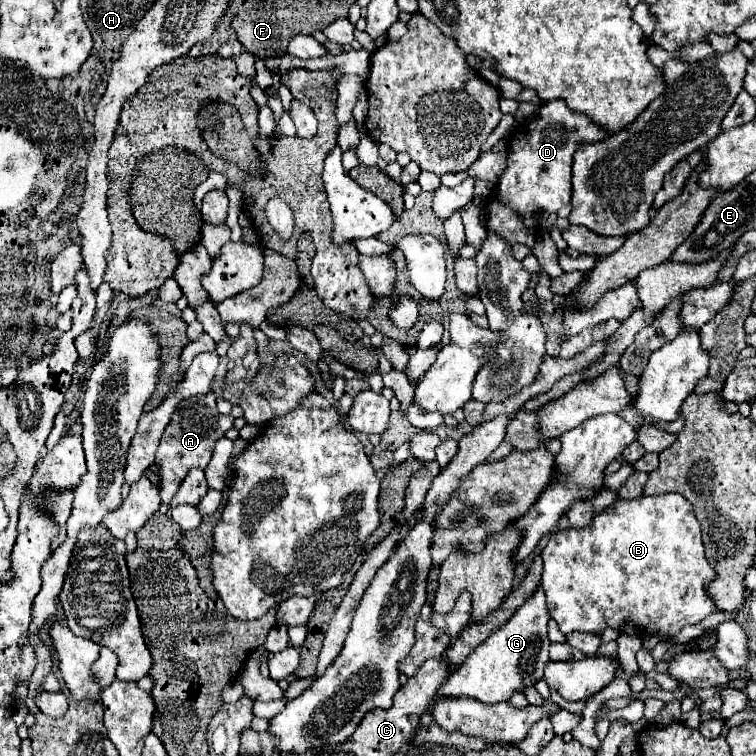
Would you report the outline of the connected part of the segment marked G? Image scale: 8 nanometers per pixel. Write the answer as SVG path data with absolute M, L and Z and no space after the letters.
M542 586L534 590L534 596L514 612L514 616L494 632L494 636L488 636L474 652L460 664L458 670L454 670L448 678L448 682L440 688L438 698L442 696L470 696L486 704L494 702L506 702L512 692L522 692L522 688L532 686L538 678L542 678L544 664L548 658L548 646L552 644L546 634L546 624L550 616L546 610L546 600Z

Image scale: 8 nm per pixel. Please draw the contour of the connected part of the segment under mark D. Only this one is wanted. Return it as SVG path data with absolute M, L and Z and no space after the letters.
M552 100L552 102L544 102L540 106L540 114L536 118L532 118L526 126L522 126L514 138L510 140L510 152L508 152L508 166L504 170L504 174L498 180L496 186L496 198L500 200L502 206L486 206L484 208L484 216L486 216L486 228L498 232L502 238L506 238L510 244L514 242L522 242L528 244L532 248L534 244L534 226L532 221L535 219L535 211L538 208L544 210L560 210L562 206L570 204L572 198L572 156L574 152L582 146L582 144L592 144L598 140L606 140L610 134L604 128L598 128L598 124L594 124L590 118L582 116L580 112L574 112L566 106L564 100Z

